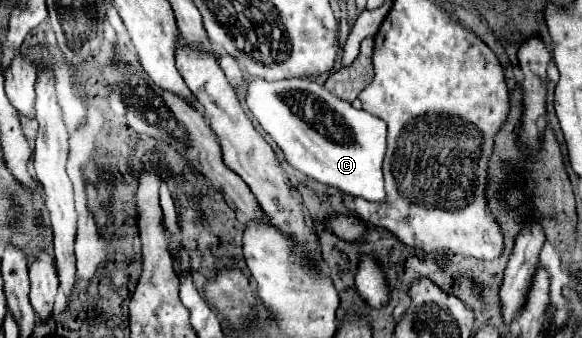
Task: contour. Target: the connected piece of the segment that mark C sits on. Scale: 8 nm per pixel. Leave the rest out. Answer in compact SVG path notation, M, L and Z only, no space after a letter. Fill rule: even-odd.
M265 78L251 80L247 86L247 106L251 114L257 118L257 122L263 126L263 130L277 142L277 146L283 150L287 162L303 172L305 176L333 186L345 194L351 194L355 198L365 198L369 202L385 202L385 182L383 182L383 160L387 152L387 130L385 122L375 118L373 114L365 110L357 110L351 106L351 102L337 98L331 94L323 84L307 82L301 78L283 78L269 82ZM303 96L315 96L323 100L335 114L341 114L351 134L351 144L337 144L331 138L319 134L311 124L307 124L301 118L301 98Z

